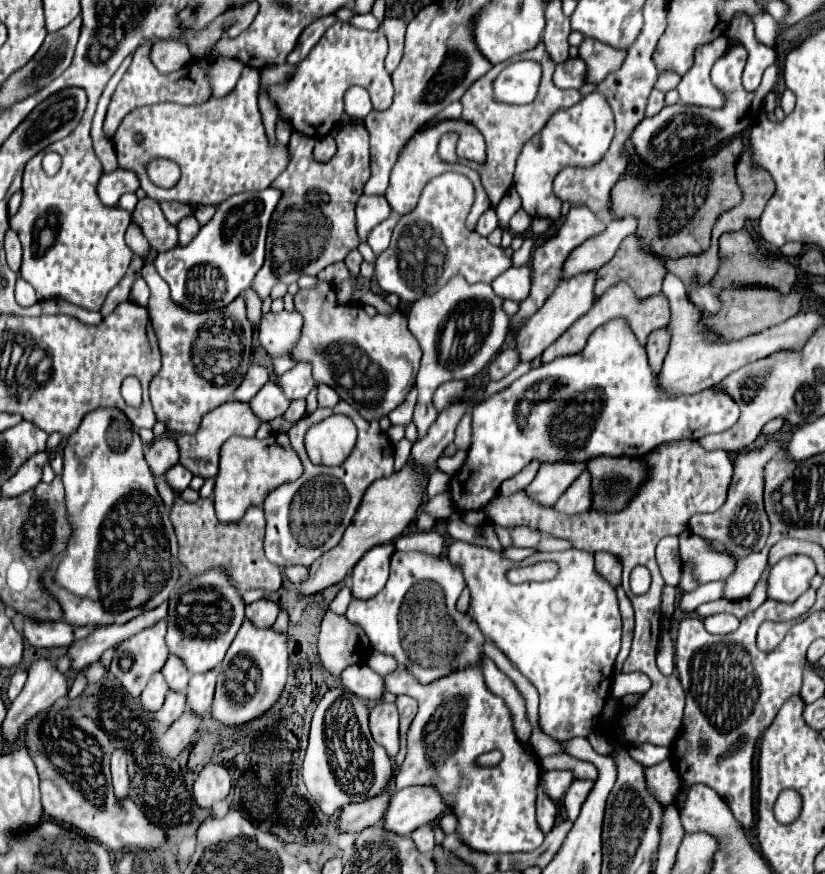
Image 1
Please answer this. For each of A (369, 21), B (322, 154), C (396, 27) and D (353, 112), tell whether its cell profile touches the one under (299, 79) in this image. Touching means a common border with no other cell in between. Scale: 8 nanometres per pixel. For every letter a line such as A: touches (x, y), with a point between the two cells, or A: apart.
A: touches (362, 28)
B: touches (321, 137)
C: touches (387, 51)
D: touches (356, 86)

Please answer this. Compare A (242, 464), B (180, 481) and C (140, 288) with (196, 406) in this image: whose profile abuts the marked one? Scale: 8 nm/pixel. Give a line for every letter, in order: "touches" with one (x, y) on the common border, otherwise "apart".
A: apart
B: apart
C: touches (148, 287)

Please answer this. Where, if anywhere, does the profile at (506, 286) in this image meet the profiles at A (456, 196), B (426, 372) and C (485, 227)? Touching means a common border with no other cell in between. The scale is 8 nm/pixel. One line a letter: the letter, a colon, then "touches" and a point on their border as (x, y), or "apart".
A: touches (501, 273)
B: touches (495, 293)
C: apart

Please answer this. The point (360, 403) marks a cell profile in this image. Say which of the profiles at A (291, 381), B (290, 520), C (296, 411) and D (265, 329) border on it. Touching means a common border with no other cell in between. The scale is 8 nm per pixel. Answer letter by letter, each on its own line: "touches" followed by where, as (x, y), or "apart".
A: touches (311, 368)
B: touches (358, 412)
C: apart
D: touches (300, 328)

